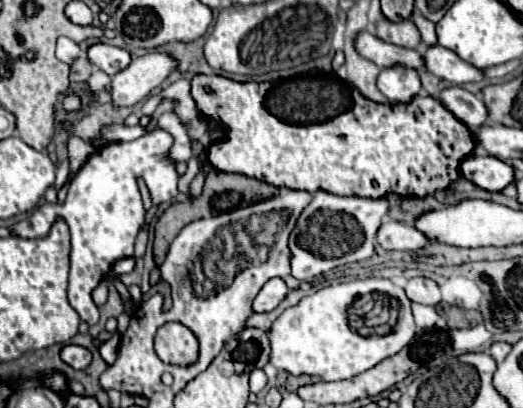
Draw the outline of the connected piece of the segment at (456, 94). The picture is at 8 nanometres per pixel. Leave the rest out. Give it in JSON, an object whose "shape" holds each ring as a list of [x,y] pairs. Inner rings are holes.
{"shape":[[[449,87],[441,93],[441,103],[469,127],[469,131],[479,131],[481,125],[487,123],[487,107],[473,93],[463,87]]]}

